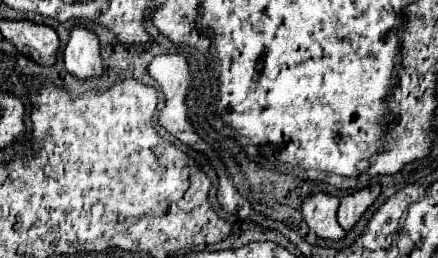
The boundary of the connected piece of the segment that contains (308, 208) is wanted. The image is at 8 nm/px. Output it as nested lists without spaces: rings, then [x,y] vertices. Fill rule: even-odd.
[[[312,193],[302,201],[302,215],[308,223],[308,227],[322,239],[342,239],[346,231],[340,227],[336,221],[336,207],[338,207],[338,197],[328,195],[328,193]]]

